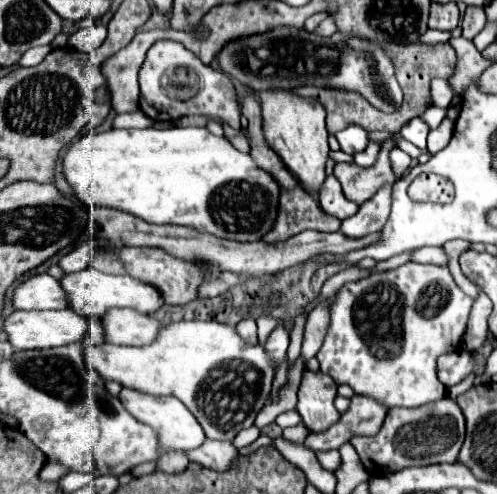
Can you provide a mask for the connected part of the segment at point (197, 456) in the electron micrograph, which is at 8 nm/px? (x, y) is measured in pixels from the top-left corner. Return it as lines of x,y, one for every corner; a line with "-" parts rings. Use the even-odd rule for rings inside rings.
206,440
200,448
186,452
190,462
200,462
200,466
208,466
210,470
230,470
236,460
238,452
232,442
218,442
218,440

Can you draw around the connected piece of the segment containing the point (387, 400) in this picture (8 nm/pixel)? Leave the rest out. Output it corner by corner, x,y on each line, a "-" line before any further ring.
408,262
404,266
398,266
394,270
386,270
386,272
372,272
370,276
366,278
360,278
356,282
348,282
344,284
334,300
332,300
332,306
330,306
330,324
328,324
328,330
326,330
326,338
324,338
324,344
320,348
320,352
316,354
318,362
320,362
320,370
330,374
338,384
348,384
356,394
366,394
366,396
372,396
374,400
378,402
384,402
388,408
394,408
394,406
404,406
404,408
416,408
416,406
424,406
428,402
436,402
440,398
446,396
446,386
438,380
436,376
436,360
442,356
442,354
452,354
460,348
460,342
462,342
462,336
466,332
466,322
468,322
468,316
470,316
470,310
472,310
472,304
474,304
474,298
470,298
468,294
462,292
462,288
454,282
450,270
446,266
432,266
432,264
416,264
416,262

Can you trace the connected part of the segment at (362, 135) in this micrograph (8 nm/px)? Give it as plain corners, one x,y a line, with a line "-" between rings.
356,124
340,130
334,134
336,140
340,142
340,148
346,152
346,154
356,154
356,152
362,152
366,146
368,146
368,132

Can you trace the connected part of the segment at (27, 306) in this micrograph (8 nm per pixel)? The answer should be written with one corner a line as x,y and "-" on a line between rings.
34,274
26,278
12,298
18,310
62,310
68,308
64,288
50,274

